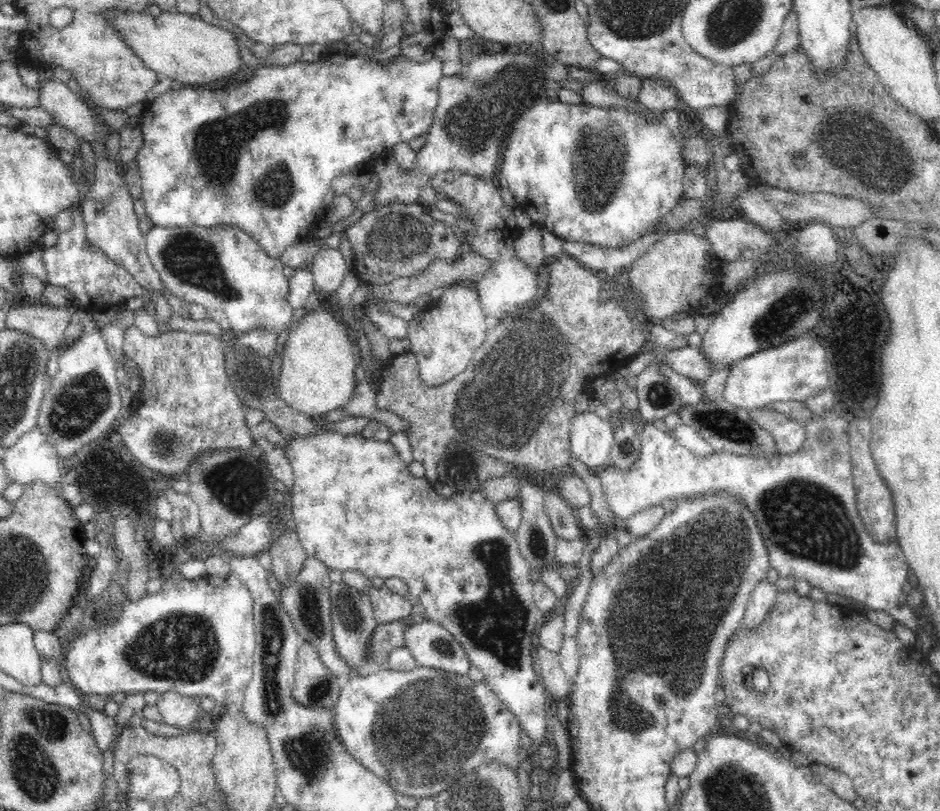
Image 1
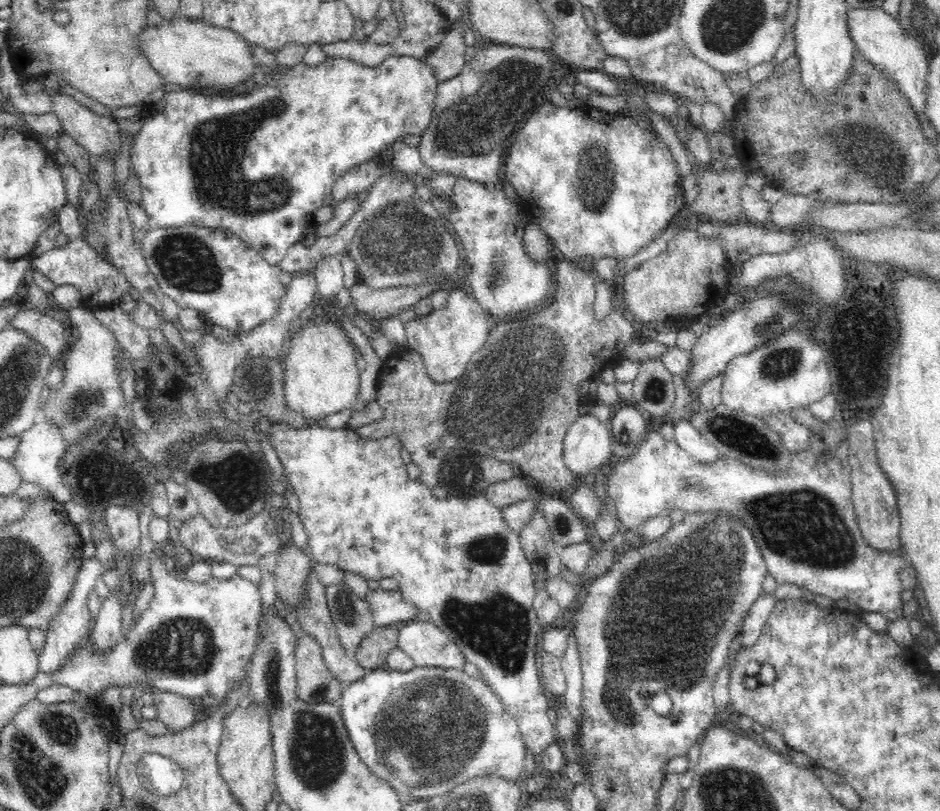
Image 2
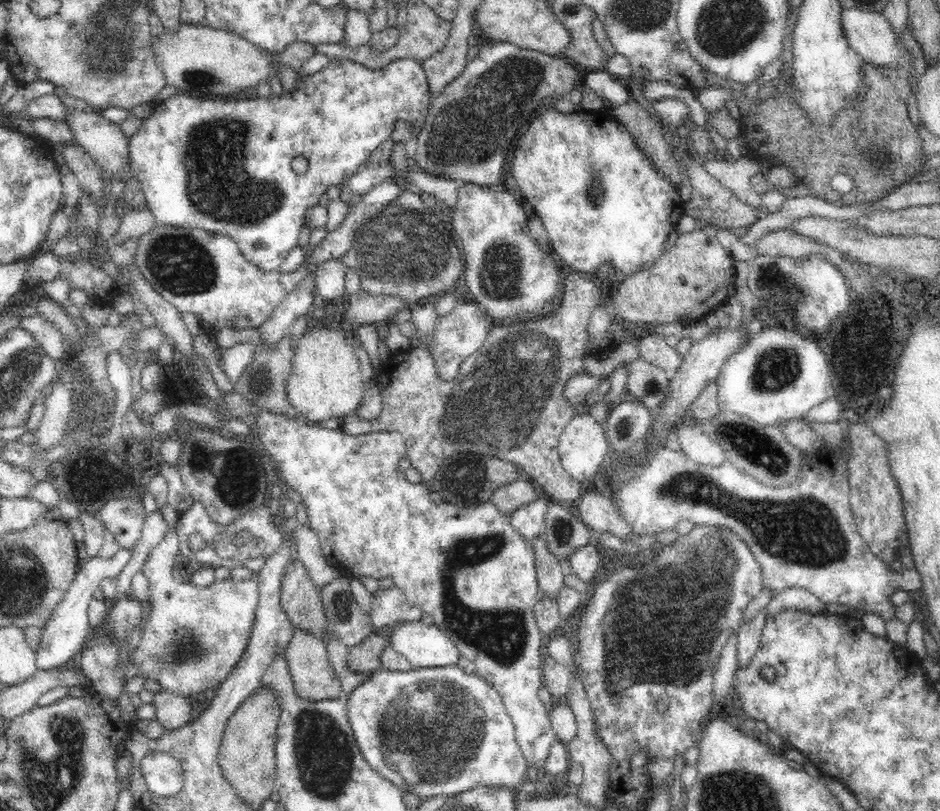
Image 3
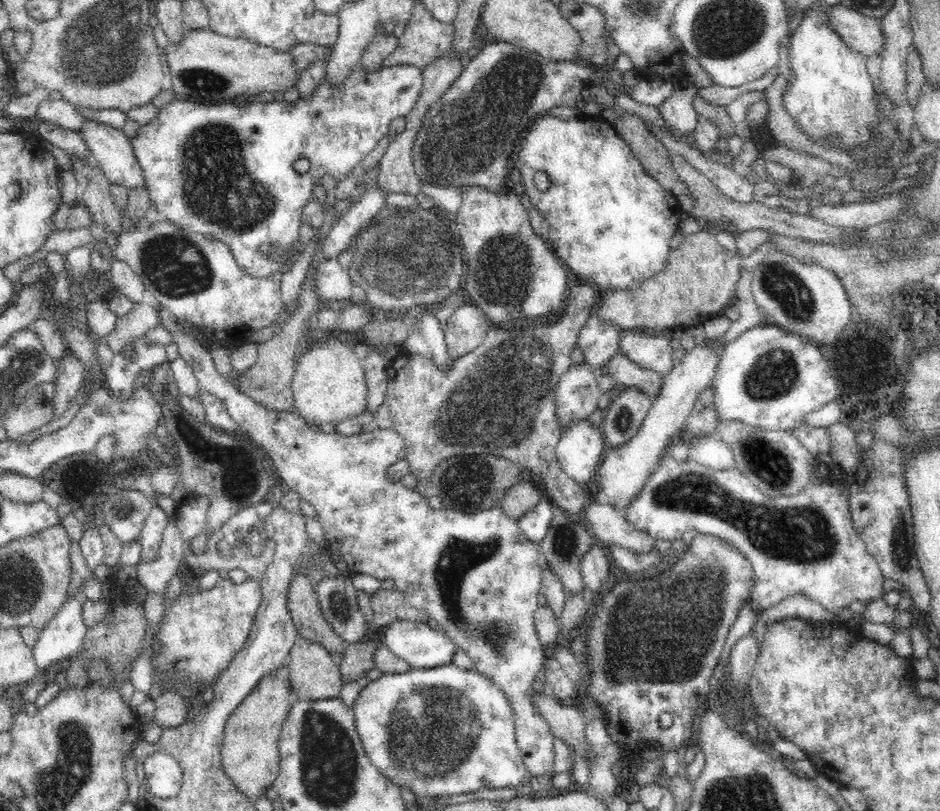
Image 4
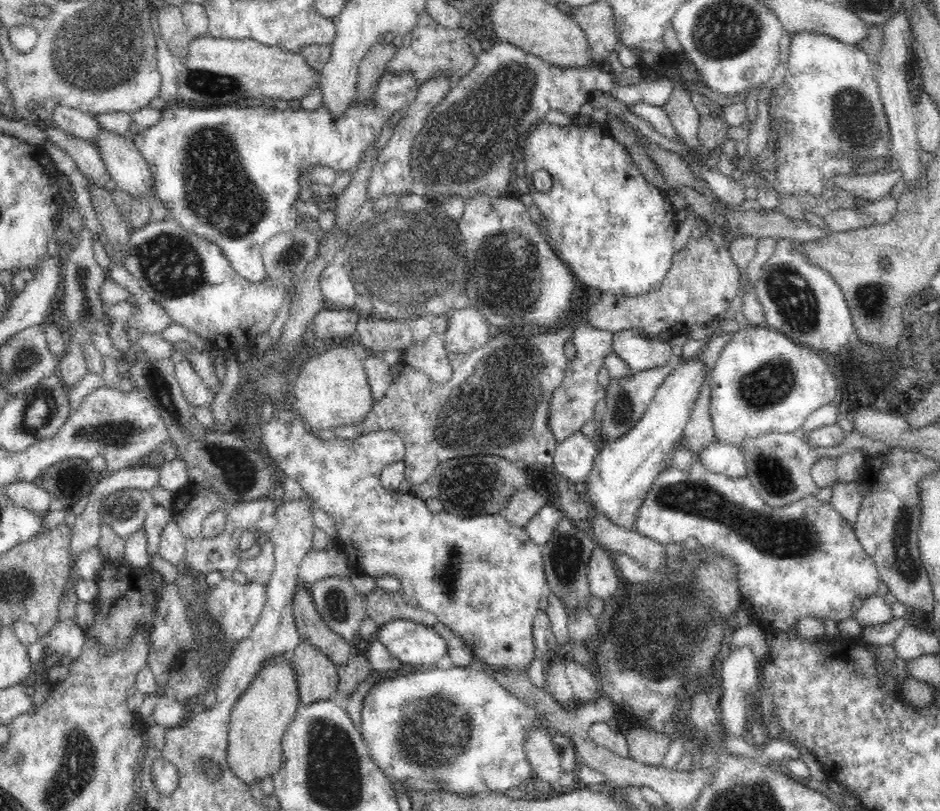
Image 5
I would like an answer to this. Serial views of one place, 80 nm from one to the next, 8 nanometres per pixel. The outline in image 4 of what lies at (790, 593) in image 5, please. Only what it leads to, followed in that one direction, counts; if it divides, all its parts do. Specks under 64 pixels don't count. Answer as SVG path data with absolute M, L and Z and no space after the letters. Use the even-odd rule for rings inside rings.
M669 453L662 456L655 472L649 477L638 497L624 509L625 519L636 530L654 540L678 540L686 530L696 530L721 538L730 546L735 546L752 565L752 587L750 598L758 605L758 610L776 606L784 598L804 594L806 598L818 602L829 612L849 608L854 601L866 604L884 596L884 575L874 557L867 553L866 545L856 532L849 500L846 500L844 473L838 466L826 476L812 476L811 484L798 494L782 494L768 497L752 485L739 470L711 470L690 459L677 462Z

